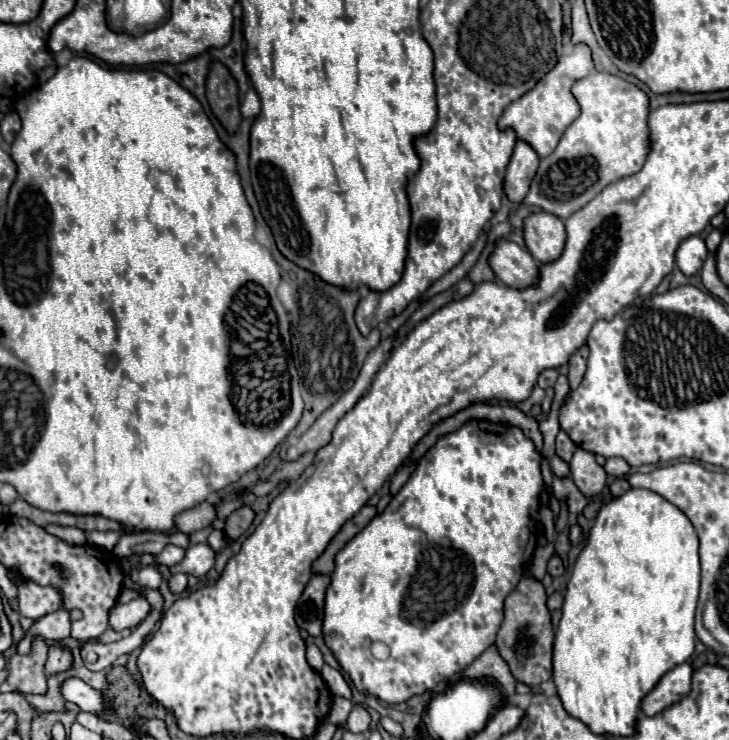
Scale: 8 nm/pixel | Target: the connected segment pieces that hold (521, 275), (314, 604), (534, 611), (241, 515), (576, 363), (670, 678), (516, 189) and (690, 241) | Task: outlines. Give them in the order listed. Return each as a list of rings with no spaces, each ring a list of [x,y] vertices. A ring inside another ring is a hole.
[[[507,240],[497,242],[489,264],[495,276],[509,288],[529,288],[537,284],[537,276],[541,270],[537,260],[533,260],[533,256],[527,250]]]
[[[323,574],[311,576],[297,604],[297,612],[295,612],[297,626],[307,630],[311,636],[323,636],[323,606],[325,606],[325,590],[329,582],[331,582],[329,576]]]
[[[529,572],[521,578],[515,590],[505,600],[505,620],[497,632],[497,648],[503,660],[509,664],[515,680],[527,686],[539,686],[543,680],[551,678],[551,652],[553,652],[553,626],[551,614],[545,606],[547,594],[541,582],[537,582]]]
[[[241,506],[239,510],[235,510],[227,520],[225,520],[225,538],[227,542],[235,542],[253,522],[255,512],[251,506]]]
[[[581,346],[581,348],[569,358],[569,374],[567,374],[567,378],[569,378],[571,390],[575,390],[575,388],[579,386],[579,382],[581,382],[581,378],[583,378],[583,374],[585,374],[587,354],[589,354],[587,346]]]
[[[679,664],[677,668],[669,670],[655,684],[655,688],[641,700],[641,712],[645,716],[655,716],[667,706],[685,698],[691,688],[691,676],[693,676],[693,668],[689,664]]]
[[[517,140],[505,174],[505,194],[509,196],[509,200],[519,204],[525,198],[529,184],[537,172],[537,166],[539,166],[537,152],[523,140]]]
[[[689,236],[687,240],[681,242],[677,250],[677,266],[687,276],[697,274],[705,258],[707,258],[707,246],[705,246],[705,240],[699,236]]]

